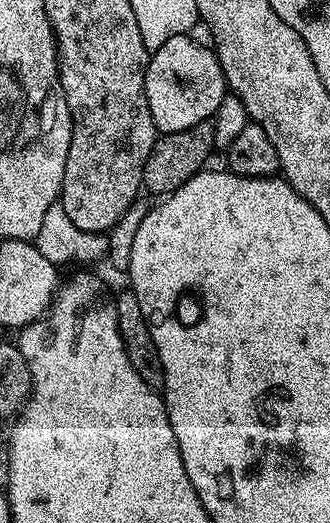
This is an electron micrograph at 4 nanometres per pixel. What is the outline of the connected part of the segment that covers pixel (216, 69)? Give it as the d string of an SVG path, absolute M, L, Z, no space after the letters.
M192 35L167 38L149 57L145 93L158 133L187 130L213 118L227 93L224 72L212 47L204 48Z

